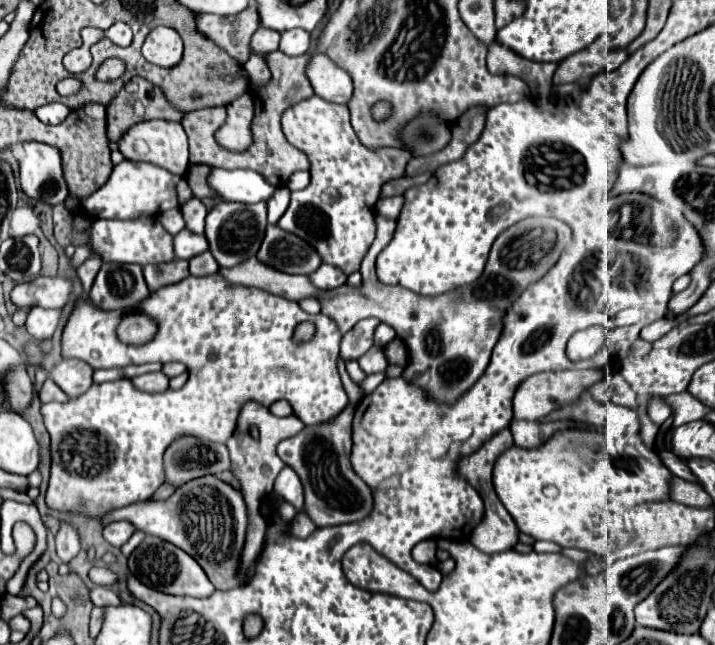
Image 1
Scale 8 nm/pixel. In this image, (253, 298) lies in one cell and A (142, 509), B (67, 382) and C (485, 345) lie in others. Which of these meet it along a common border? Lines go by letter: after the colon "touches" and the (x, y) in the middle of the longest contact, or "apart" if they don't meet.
A: touches (121, 507)
B: touches (78, 359)
C: touches (257, 288)

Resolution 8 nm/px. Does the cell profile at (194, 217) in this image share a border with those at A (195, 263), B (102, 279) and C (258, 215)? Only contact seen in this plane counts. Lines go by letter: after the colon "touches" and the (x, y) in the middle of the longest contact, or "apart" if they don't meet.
A: apart
B: apart
C: touches (204, 222)

